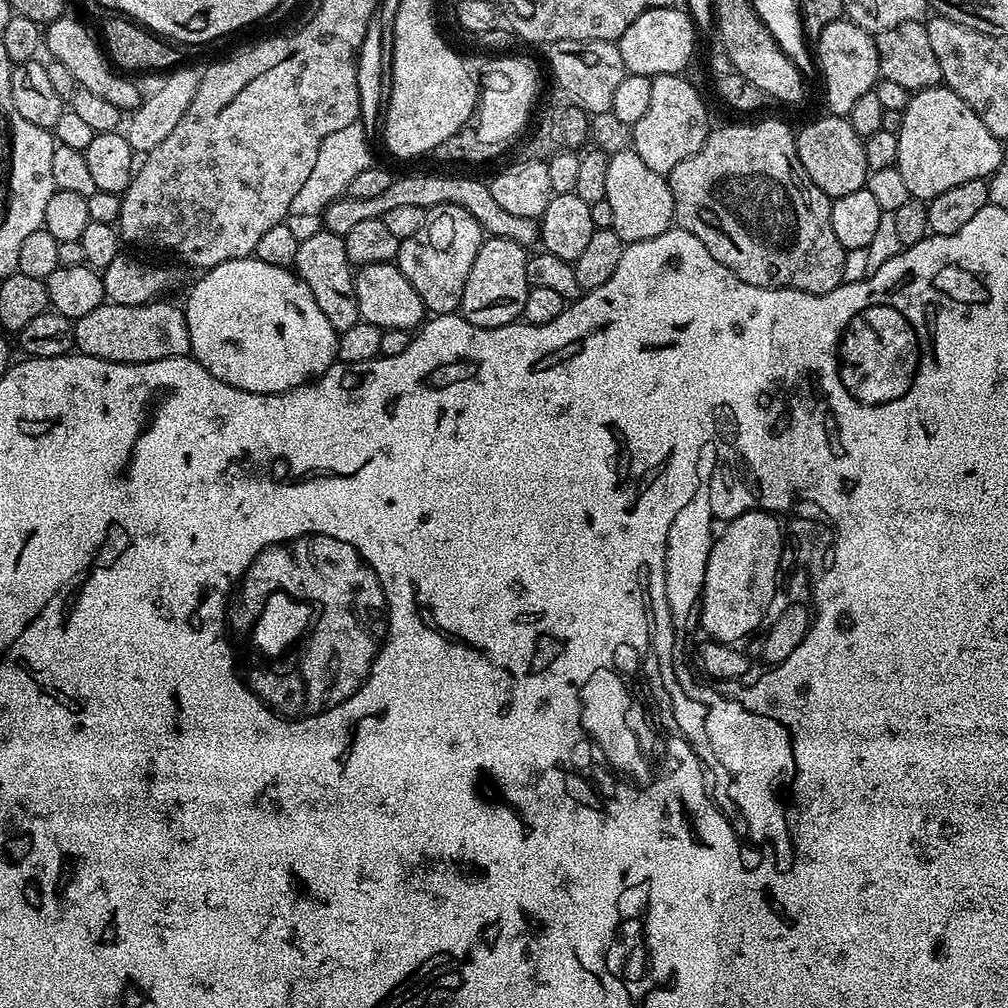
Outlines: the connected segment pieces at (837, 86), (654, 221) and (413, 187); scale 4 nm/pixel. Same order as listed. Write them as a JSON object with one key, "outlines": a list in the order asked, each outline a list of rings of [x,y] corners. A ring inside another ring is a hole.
{"outlines":[[[[841,18],[830,22],[814,40],[814,56],[818,61],[818,72],[824,75],[824,100],[828,103],[827,111],[834,116],[847,117],[849,110],[862,98],[862,94],[873,91],[877,80],[881,79],[880,63],[878,62],[878,50],[873,33],[862,30],[847,18]]],[[[634,151],[613,152],[606,166],[606,194],[604,199],[610,202],[610,211],[614,214],[612,228],[625,245],[654,238],[673,227],[676,211],[674,198],[667,179],[660,176]]],[[[412,172],[409,176],[397,175],[391,186],[374,198],[354,198],[347,194],[341,196],[322,213],[323,227],[334,234],[345,236],[350,234],[354,226],[358,226],[358,222],[379,220],[390,214],[394,206],[418,206],[427,210],[439,204],[462,206],[462,210],[469,212],[488,236],[510,238],[510,242],[518,242],[525,246],[531,246],[532,243],[535,245],[539,241],[539,223],[530,218],[518,218],[518,214],[502,210],[502,205],[494,199],[491,187],[485,181],[483,184],[472,176],[427,176],[424,172]]]]}

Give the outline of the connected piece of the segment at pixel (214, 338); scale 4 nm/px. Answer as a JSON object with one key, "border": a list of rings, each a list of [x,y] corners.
{"border":[[[249,258],[222,262],[222,266],[209,268],[201,276],[204,277],[193,286],[192,293],[188,296],[188,304],[183,305],[184,317],[190,326],[190,346],[192,347],[190,355],[206,371],[214,374],[214,378],[218,378],[238,390],[246,390],[254,394],[274,394],[275,392],[288,392],[292,388],[307,384],[319,378],[327,368],[331,368],[333,364],[337,363],[336,338],[338,333],[334,330],[334,326],[330,326],[326,314],[322,314],[318,302],[314,302],[314,294],[310,294],[310,286],[306,286],[306,282],[302,282],[295,271],[272,266],[255,258]]]}

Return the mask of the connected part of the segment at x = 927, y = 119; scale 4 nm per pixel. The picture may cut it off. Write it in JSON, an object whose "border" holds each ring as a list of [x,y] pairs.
{"border":[[[947,86],[923,88],[921,92],[911,93],[899,120],[898,158],[894,167],[902,174],[909,197],[917,200],[927,202],[954,186],[962,186],[962,182],[991,177],[1000,159],[1006,155],[1005,149],[1000,149],[1003,148],[1001,141],[996,140],[986,126],[982,126],[982,118],[978,118],[978,114],[974,114],[974,110],[970,110],[970,106],[966,106],[966,102],[962,102],[962,98],[958,98],[958,94]]]}

